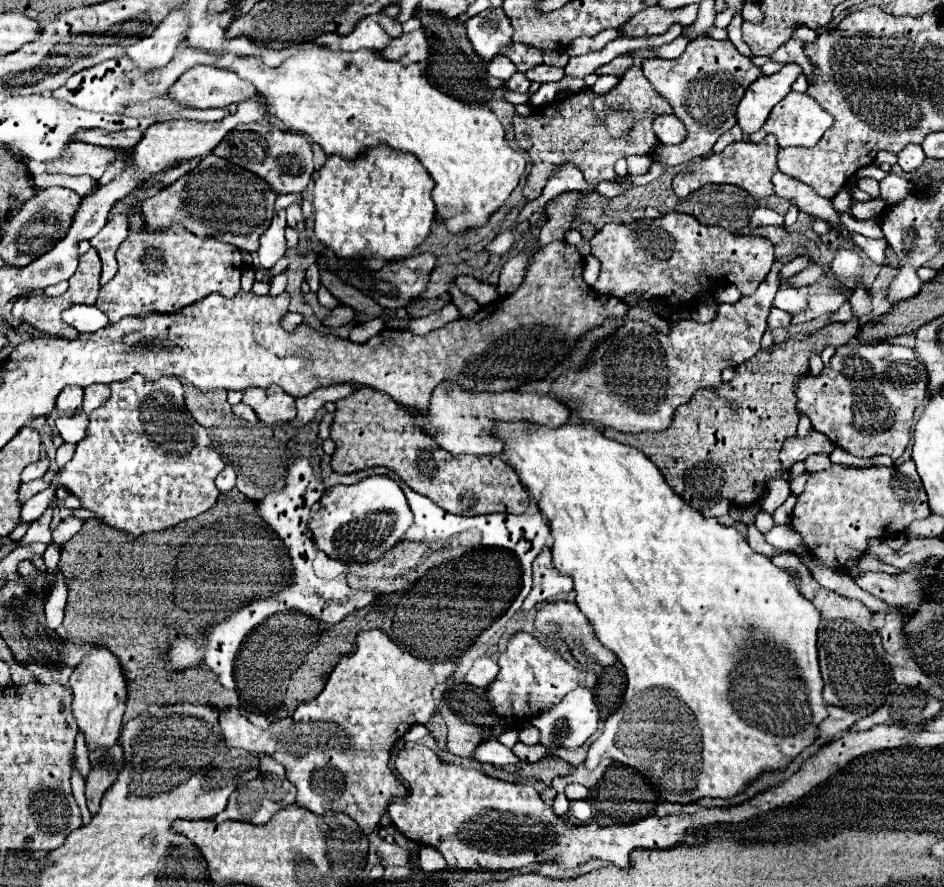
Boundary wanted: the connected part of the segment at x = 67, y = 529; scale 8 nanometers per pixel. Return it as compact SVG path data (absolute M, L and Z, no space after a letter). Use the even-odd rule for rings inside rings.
M68 516L68 518L62 520L60 526L52 532L54 542L56 542L56 544L68 542L68 540L76 534L76 530L80 530L80 526L82 526L82 520L78 520L78 518L74 518L74 516Z

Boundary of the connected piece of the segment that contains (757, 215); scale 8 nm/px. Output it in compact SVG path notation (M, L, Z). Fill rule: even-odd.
M756 208L752 218L750 218L750 228L760 228L760 226L782 226L784 216L774 212L772 208Z

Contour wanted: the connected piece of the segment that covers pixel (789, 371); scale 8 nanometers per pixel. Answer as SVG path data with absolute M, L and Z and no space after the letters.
M854 320L846 322L846 324L834 322L834 324L828 324L814 332L800 332L800 334L784 340L782 344L774 344L766 352L758 352L754 358L742 362L736 368L736 376L730 382L724 382L718 388L698 390L688 404L684 404L676 410L672 426L664 432L624 434L624 432L616 432L614 428L602 428L602 430L608 438L636 446L638 450L648 454L648 458L652 458L652 462L656 462L664 470L664 476L672 484L676 494L680 494L698 512L704 512L706 508L710 508L712 504L716 504L724 498L728 498L740 506L752 504L754 500L758 500L764 494L766 482L774 474L776 476L784 474L784 478L788 478L788 472L784 472L780 466L778 452L782 448L782 442L796 434L798 412L796 412L794 388L808 374L810 354L812 352L822 354L822 350L826 346L832 346L832 348L844 346L858 334L858 328L860 328L860 324Z

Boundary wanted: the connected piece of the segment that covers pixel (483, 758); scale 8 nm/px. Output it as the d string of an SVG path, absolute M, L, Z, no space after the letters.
M488 740L478 746L474 752L474 758L478 762L490 762L494 766L508 766L508 764L518 764L520 758L506 746L502 746L498 740Z

